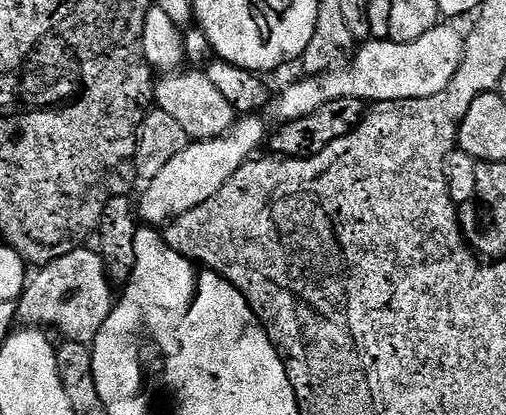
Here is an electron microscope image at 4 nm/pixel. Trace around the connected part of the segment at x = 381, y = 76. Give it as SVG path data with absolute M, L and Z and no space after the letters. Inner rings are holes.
M443 25L432 27L414 41L393 43L380 37L374 41L377 43L372 42L357 46L360 48L356 56L345 67L336 65L323 73L312 73L304 77L308 79L290 84L277 99L275 96L271 100L273 120L297 119L300 115L314 113L314 109L326 105L326 101L339 99L358 99L374 104L430 97L448 87L463 58L462 35L454 28Z

